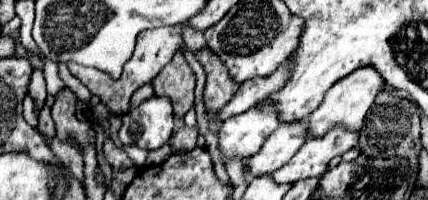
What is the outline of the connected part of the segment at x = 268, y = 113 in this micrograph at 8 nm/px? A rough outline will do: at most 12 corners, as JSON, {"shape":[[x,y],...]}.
{"shape":[[274,105],[252,107],[220,127],[222,161],[248,159],[280,125]]}

